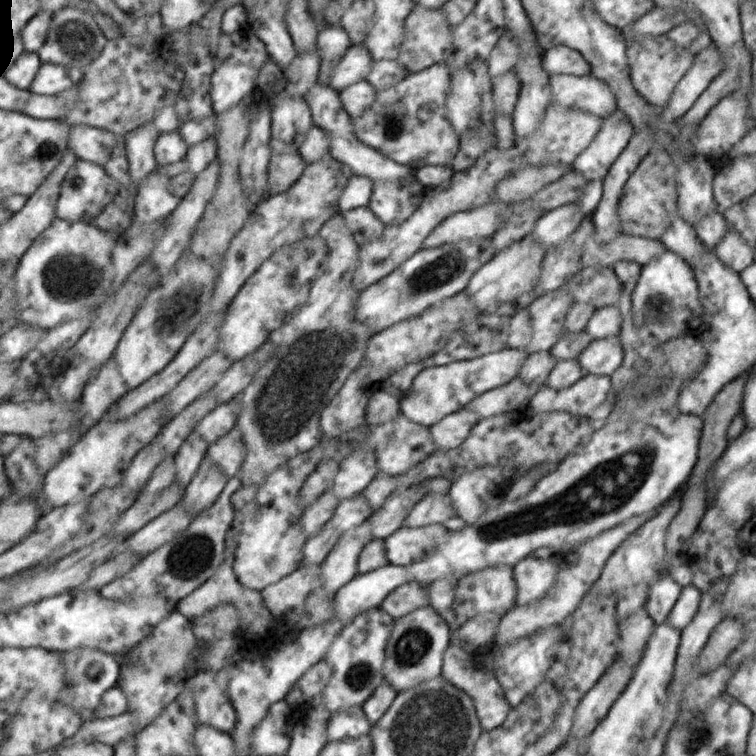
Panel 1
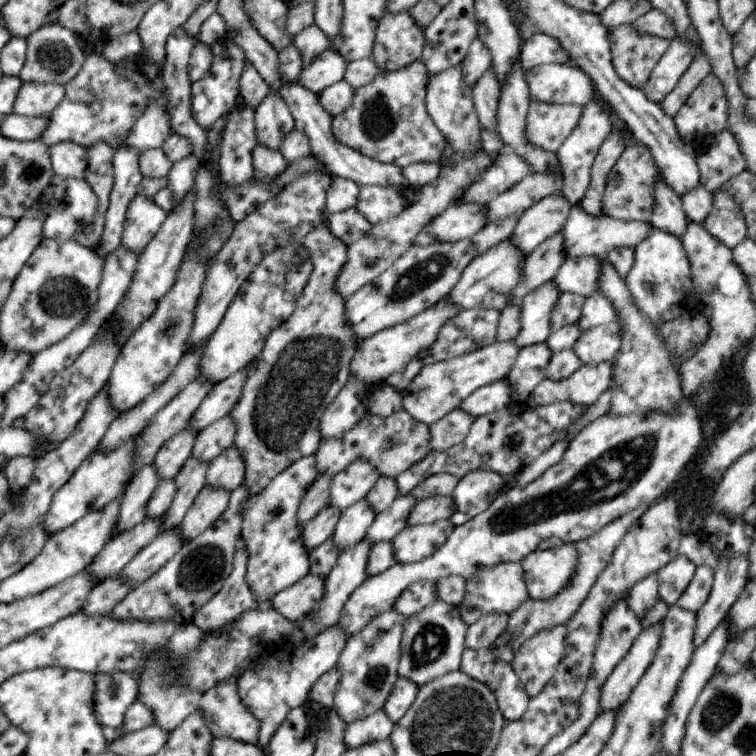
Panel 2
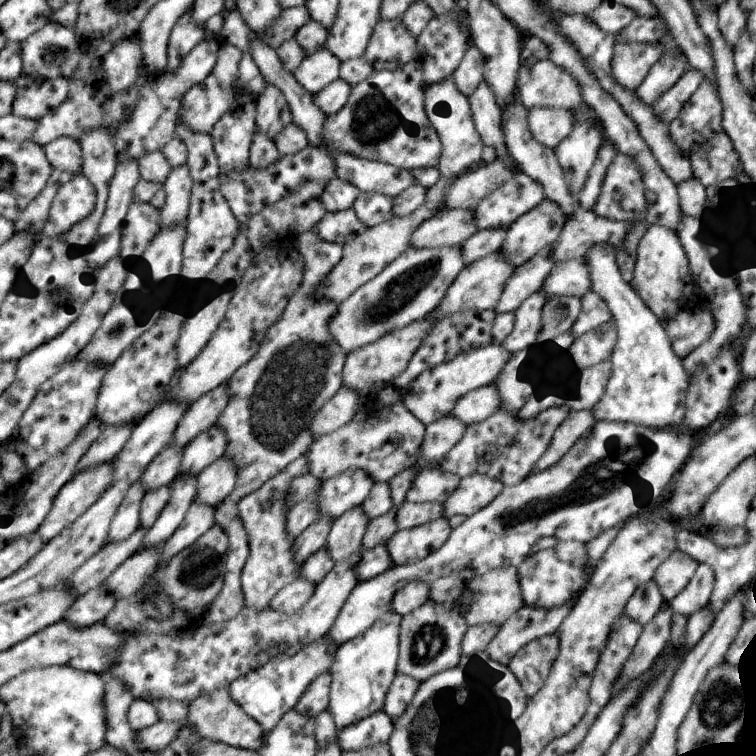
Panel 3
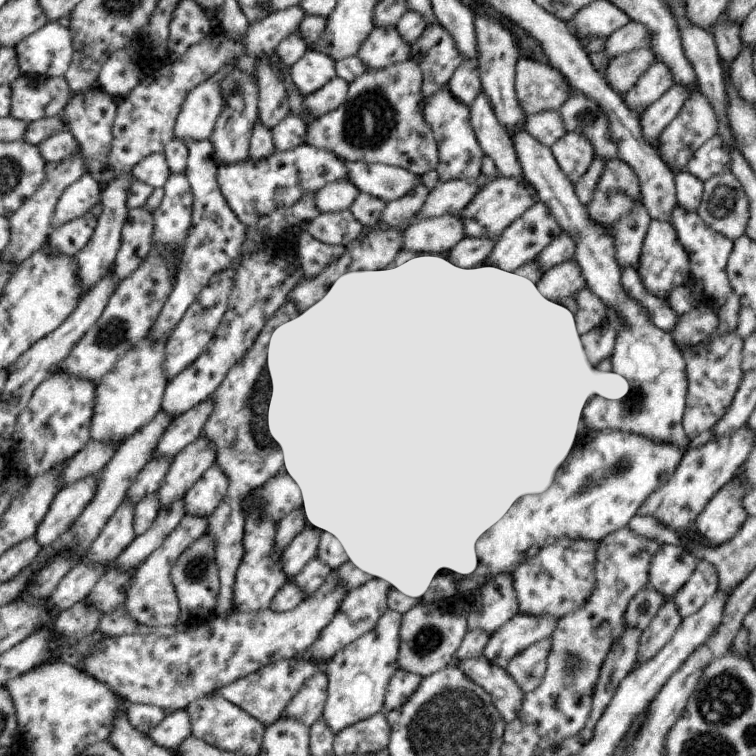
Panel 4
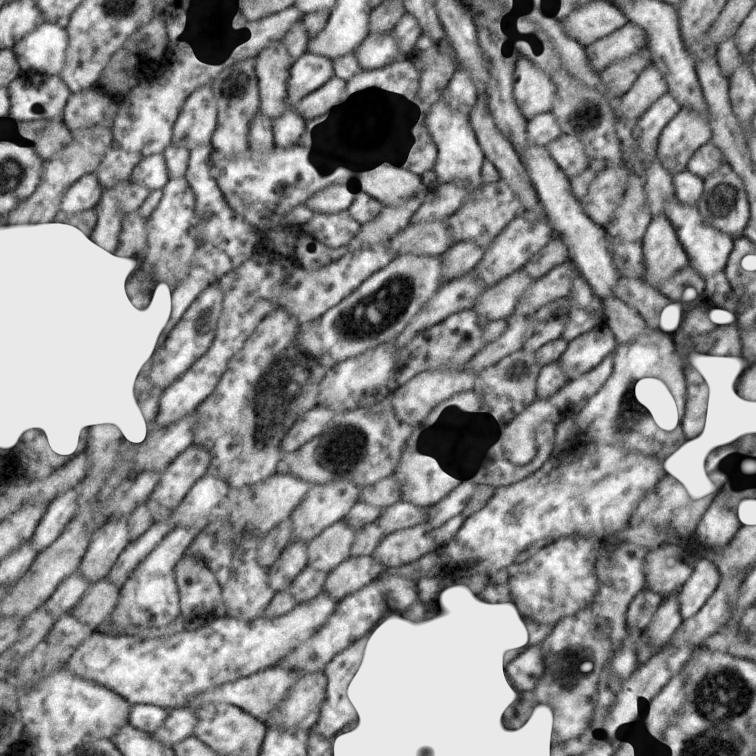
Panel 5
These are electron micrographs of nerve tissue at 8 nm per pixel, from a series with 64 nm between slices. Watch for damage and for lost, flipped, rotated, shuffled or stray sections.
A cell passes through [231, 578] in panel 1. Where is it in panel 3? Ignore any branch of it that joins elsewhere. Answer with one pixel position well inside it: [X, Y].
[273, 398]

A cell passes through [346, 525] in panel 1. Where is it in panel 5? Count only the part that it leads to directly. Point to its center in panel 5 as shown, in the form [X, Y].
[330, 549]

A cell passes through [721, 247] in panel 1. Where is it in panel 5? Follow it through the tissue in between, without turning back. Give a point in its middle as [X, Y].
[725, 204]

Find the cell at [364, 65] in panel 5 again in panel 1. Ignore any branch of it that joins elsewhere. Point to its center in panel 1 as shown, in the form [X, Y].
[427, 39]

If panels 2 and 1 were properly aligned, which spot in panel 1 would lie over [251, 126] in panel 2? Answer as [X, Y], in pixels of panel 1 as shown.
[267, 119]

